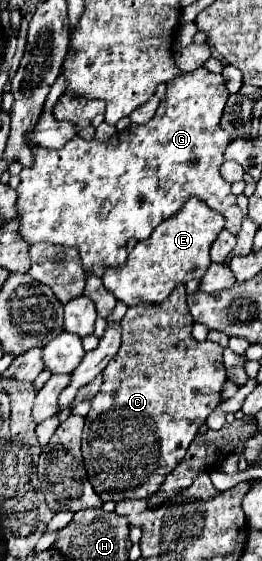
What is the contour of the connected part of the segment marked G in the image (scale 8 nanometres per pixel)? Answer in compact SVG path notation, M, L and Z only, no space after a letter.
M206 68L180 74L168 82L166 98L160 102L154 118L144 126L128 126L126 132L116 132L108 142L84 140L80 136L72 138L64 148L32 148L34 164L30 168L22 168L20 186L18 186L18 220L22 238L28 244L50 242L72 246L80 252L82 266L86 270L86 290L88 296L96 304L96 312L102 318L108 318L116 306L116 298L104 288L102 280L90 272L94 266L102 268L118 268L126 262L126 242L130 238L146 240L150 232L176 214L188 196L196 196L208 206L216 206L216 212L224 214L228 228L232 234L240 230L242 210L236 204L236 196L230 192L230 184L220 176L220 164L224 162L224 148L230 142L230 136L220 130L218 122L228 98L228 90L224 86L224 78L220 74L212 74Z

